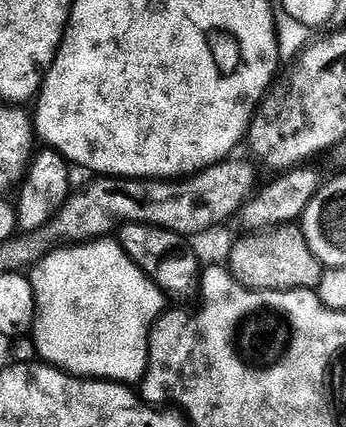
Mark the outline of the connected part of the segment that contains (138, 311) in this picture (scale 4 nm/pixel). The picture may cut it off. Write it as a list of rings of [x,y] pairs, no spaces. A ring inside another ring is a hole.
[[[99,239],[53,250],[34,266],[29,278],[38,308],[32,336],[45,364],[72,377],[116,381],[127,387],[141,382],[149,363],[149,339],[168,301],[157,283],[122,250],[117,240]]]

